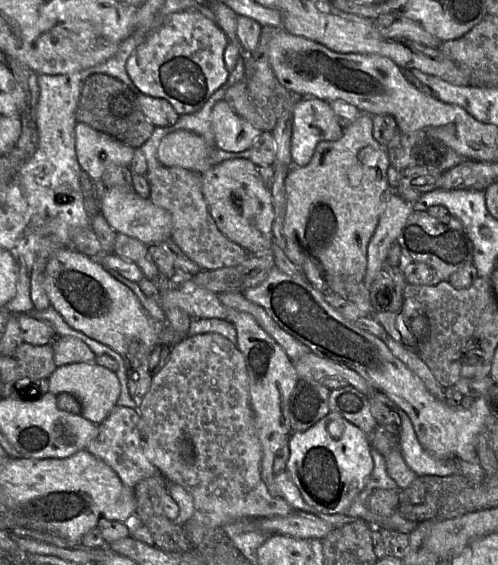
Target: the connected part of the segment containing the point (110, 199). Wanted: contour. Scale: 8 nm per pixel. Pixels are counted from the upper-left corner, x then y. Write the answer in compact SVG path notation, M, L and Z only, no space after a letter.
M106 188L101 198L101 214L117 233L137 238L147 246L159 244L171 238L173 229L171 214L166 209L157 206L150 197L140 196L134 189Z

